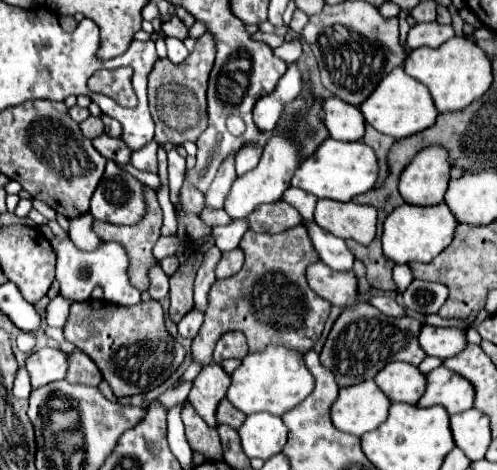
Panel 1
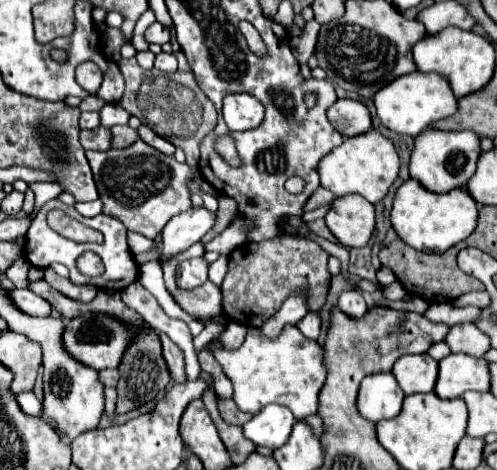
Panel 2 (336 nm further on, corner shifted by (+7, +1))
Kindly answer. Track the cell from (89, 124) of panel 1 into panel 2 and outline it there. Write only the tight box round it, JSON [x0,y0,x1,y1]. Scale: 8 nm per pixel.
[81,127,111,151]

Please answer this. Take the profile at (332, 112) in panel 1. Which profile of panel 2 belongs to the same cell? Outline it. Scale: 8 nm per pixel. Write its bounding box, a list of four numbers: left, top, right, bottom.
[327,99,371,137]

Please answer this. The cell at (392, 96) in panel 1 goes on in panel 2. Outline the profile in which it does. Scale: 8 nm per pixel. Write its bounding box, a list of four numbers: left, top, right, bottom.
[375,71,457,137]

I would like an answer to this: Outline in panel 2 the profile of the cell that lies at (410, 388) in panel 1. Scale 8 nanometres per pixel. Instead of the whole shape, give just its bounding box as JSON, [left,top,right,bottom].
[393,353,439,395]

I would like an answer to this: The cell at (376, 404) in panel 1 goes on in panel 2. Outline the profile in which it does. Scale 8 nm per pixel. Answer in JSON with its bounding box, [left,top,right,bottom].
[357,373,403,421]

